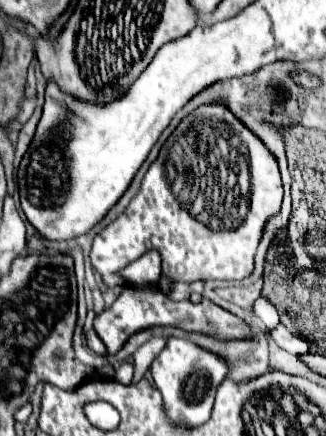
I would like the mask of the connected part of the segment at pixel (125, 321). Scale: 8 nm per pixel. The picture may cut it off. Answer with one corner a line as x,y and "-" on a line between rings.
126,286
122,294
118,296
118,300
110,308
106,308
102,314
98,314
94,320
94,330
104,340
108,354
116,354
134,332
148,328
148,326
176,326
188,332
210,334
220,340
232,340
232,338
242,340
250,336
250,328
242,318
226,312
224,308
216,306
214,302
206,298
198,304
192,304
188,300
172,302
168,296
164,296
156,288
144,288
144,286
142,288

